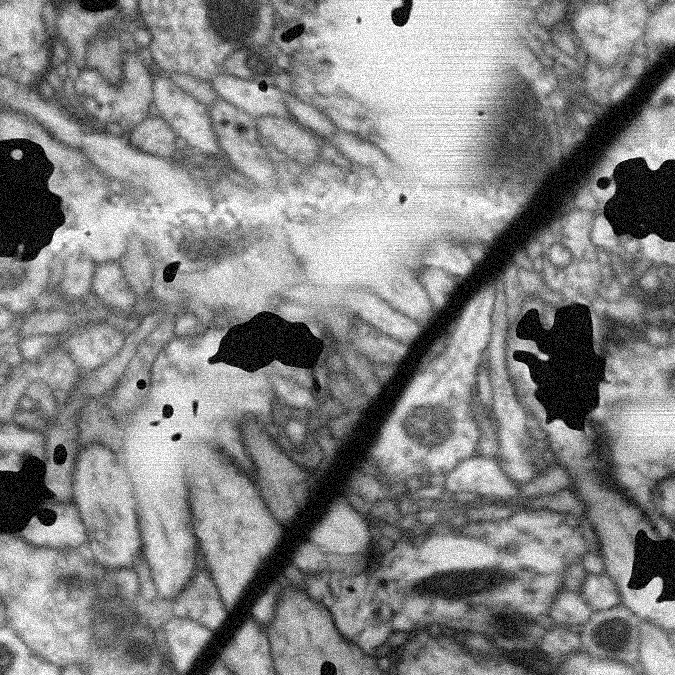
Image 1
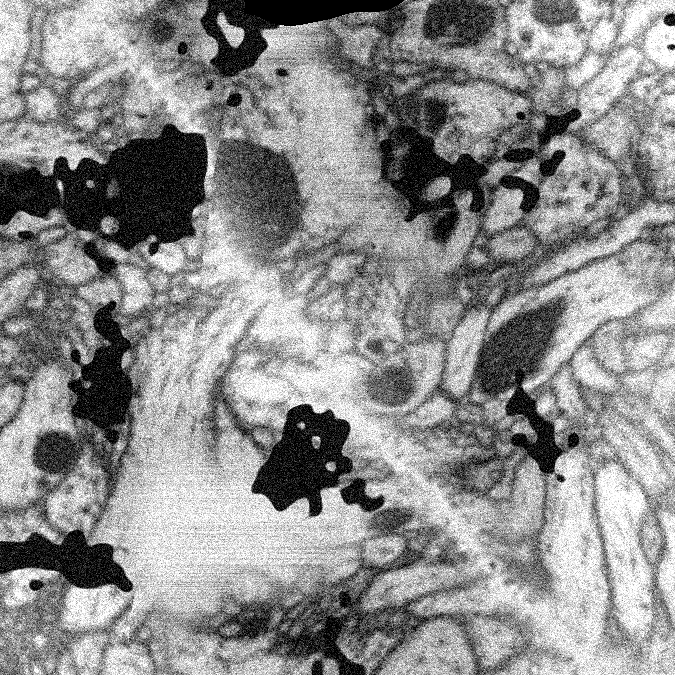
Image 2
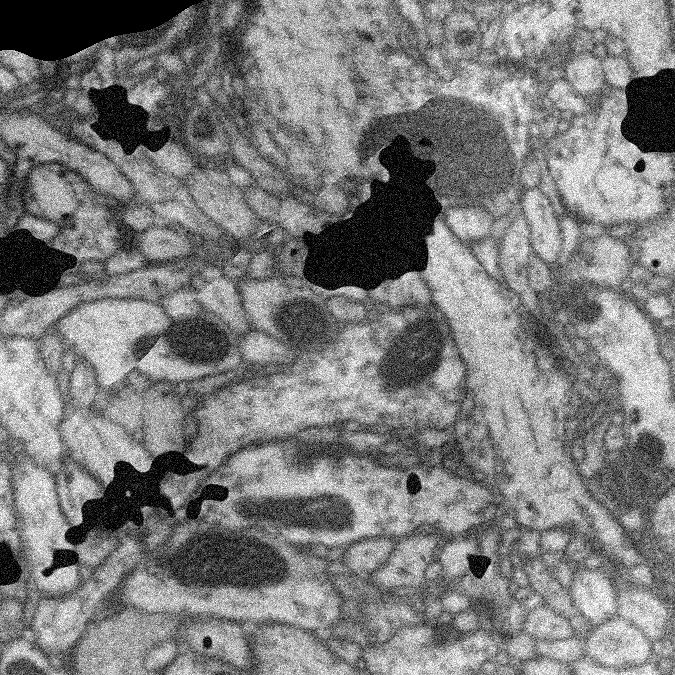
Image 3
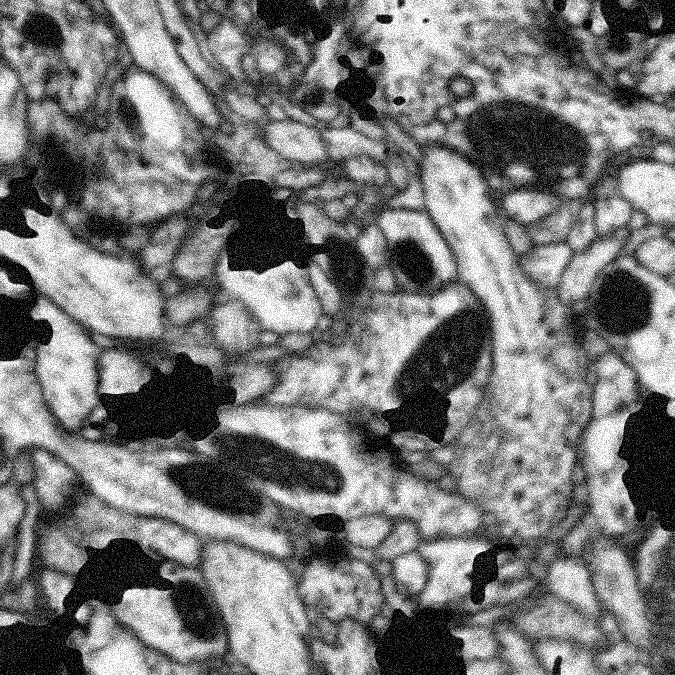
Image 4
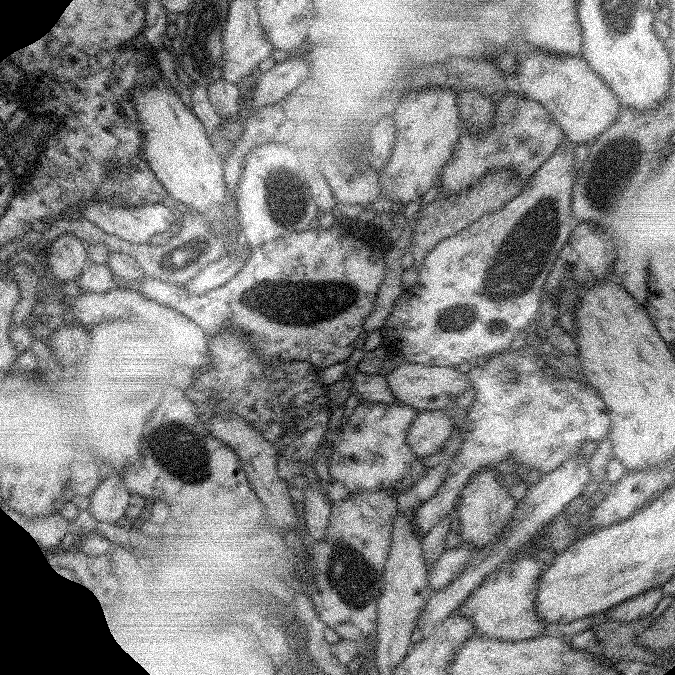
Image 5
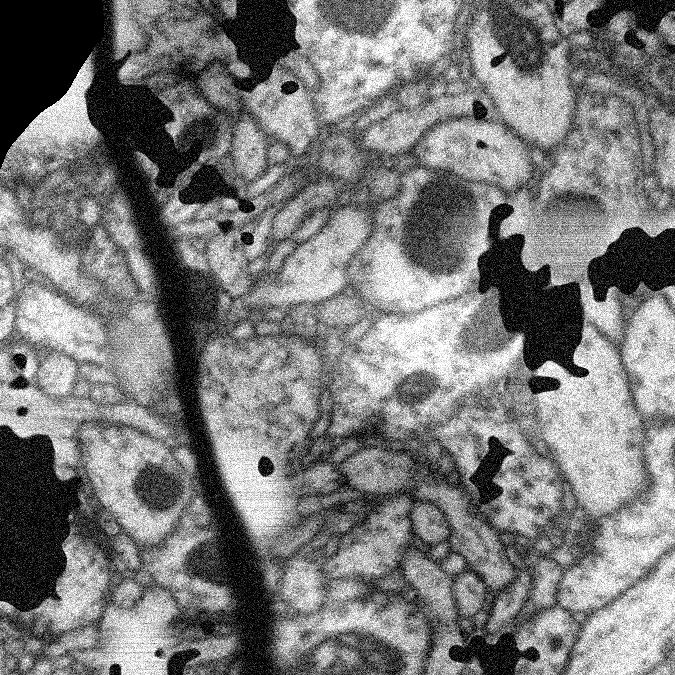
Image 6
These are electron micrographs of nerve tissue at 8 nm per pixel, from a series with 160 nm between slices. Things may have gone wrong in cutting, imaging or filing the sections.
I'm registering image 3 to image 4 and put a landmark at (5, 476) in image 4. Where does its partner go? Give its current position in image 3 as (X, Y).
(8, 617)

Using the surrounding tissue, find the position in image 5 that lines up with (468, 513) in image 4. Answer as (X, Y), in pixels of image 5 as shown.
(343, 421)

